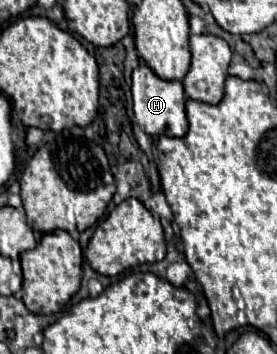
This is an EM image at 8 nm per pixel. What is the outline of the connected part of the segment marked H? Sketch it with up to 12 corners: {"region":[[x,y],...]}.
{"region":[[133,70],[133,112],[149,136],[187,132],[183,84]]}

